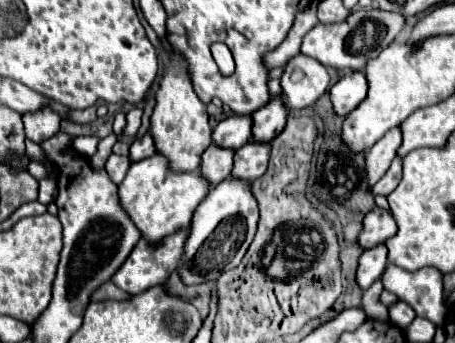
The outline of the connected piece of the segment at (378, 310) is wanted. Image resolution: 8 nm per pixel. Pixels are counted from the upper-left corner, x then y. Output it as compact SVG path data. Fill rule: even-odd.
M377 279L377 281L363 293L363 303L361 303L361 307L363 307L363 311L365 311L367 315L375 315L375 317L379 317L379 319L387 319L387 317L389 317L389 315L387 315L387 307L379 303L381 291L383 291L383 283L381 283L381 279Z

